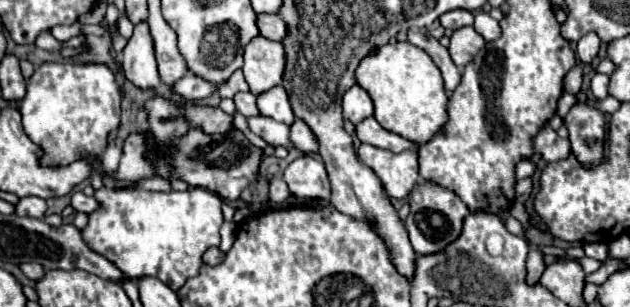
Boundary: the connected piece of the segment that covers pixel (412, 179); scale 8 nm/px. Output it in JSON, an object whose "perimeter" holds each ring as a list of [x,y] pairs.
{"perimeter":[[[360,145],[358,157],[378,175],[388,197],[406,199],[418,183],[418,155],[414,149],[392,153],[370,145]]]}

